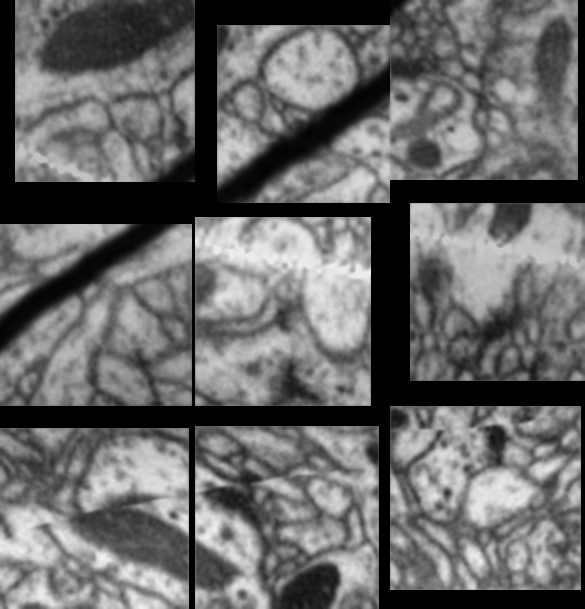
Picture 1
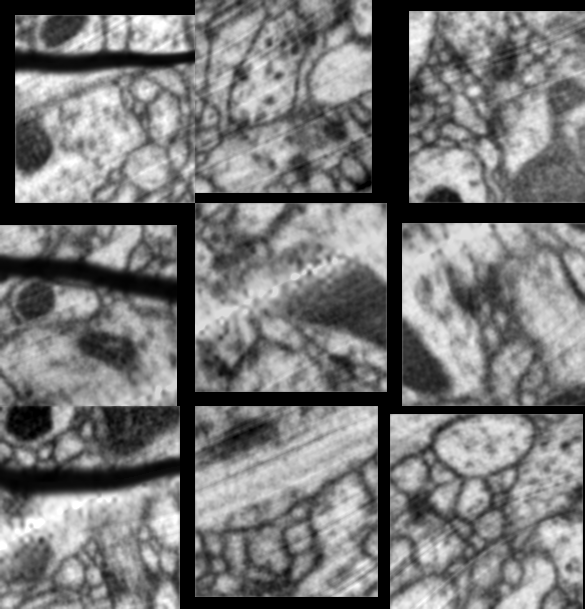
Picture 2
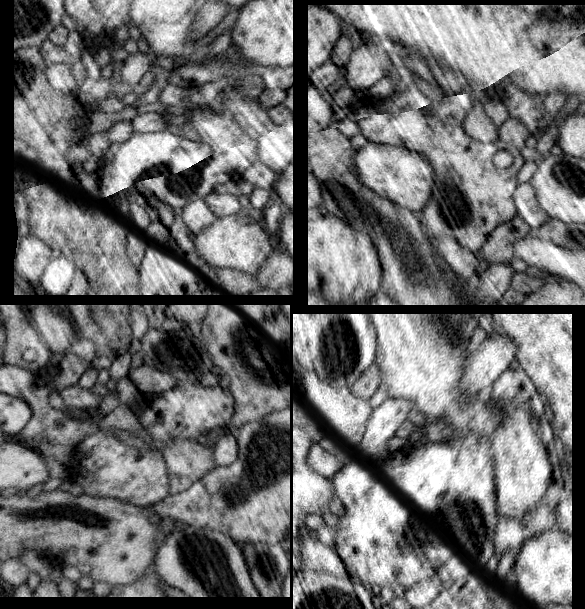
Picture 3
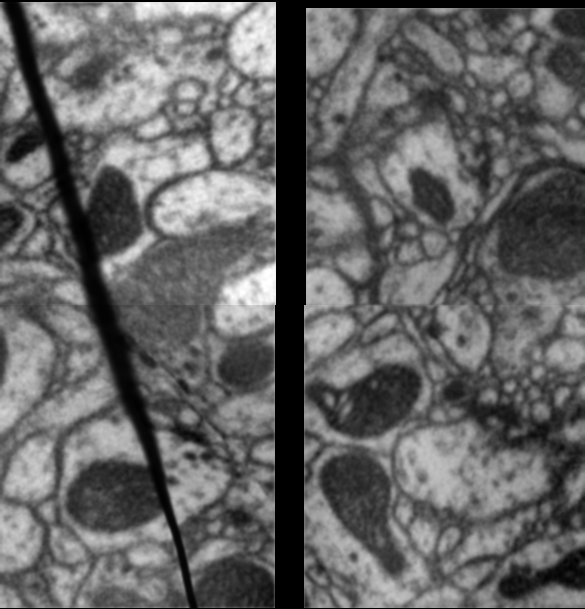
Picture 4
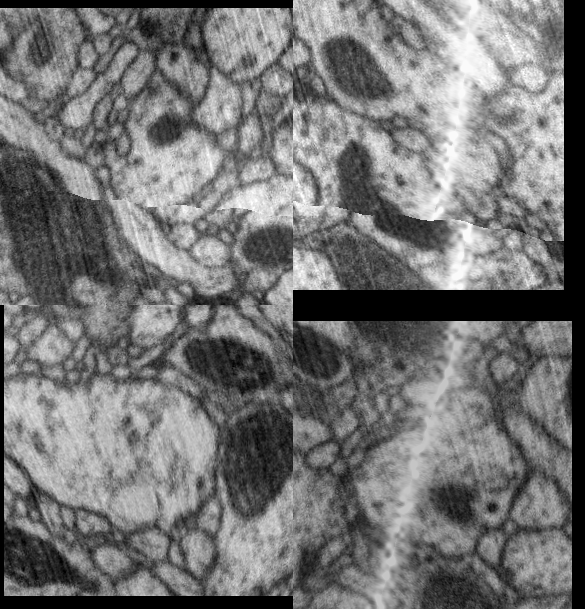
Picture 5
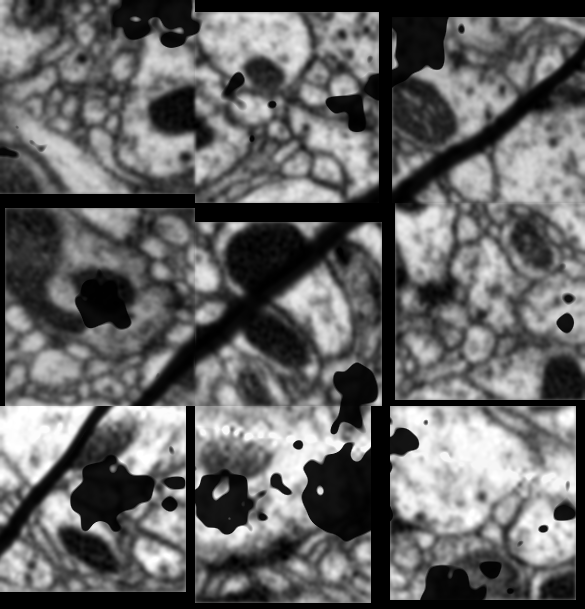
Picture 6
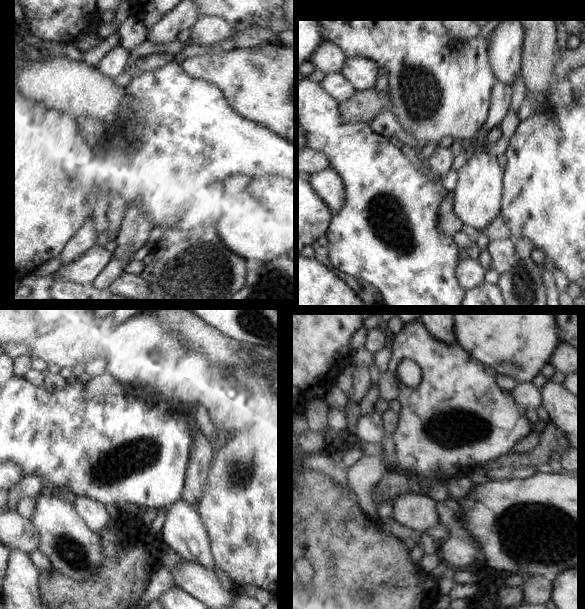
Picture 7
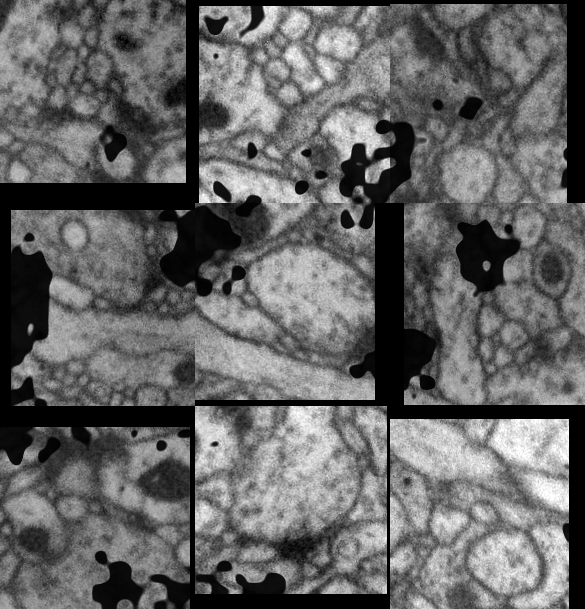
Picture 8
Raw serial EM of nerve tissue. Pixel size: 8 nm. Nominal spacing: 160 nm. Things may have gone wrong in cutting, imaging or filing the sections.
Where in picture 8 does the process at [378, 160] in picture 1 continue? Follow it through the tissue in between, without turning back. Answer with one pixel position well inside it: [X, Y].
[180, 67]

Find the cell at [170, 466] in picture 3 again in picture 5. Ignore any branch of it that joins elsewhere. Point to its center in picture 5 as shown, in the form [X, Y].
[200, 553]

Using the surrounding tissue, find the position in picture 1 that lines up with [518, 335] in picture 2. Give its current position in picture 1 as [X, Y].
[267, 529]

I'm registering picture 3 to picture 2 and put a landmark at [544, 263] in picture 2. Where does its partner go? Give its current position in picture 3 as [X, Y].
[263, 448]

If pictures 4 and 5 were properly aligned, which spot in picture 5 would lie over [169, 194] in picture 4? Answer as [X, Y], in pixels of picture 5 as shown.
[314, 175]

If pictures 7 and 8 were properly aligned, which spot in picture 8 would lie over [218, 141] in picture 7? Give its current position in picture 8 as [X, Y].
[485, 476]

